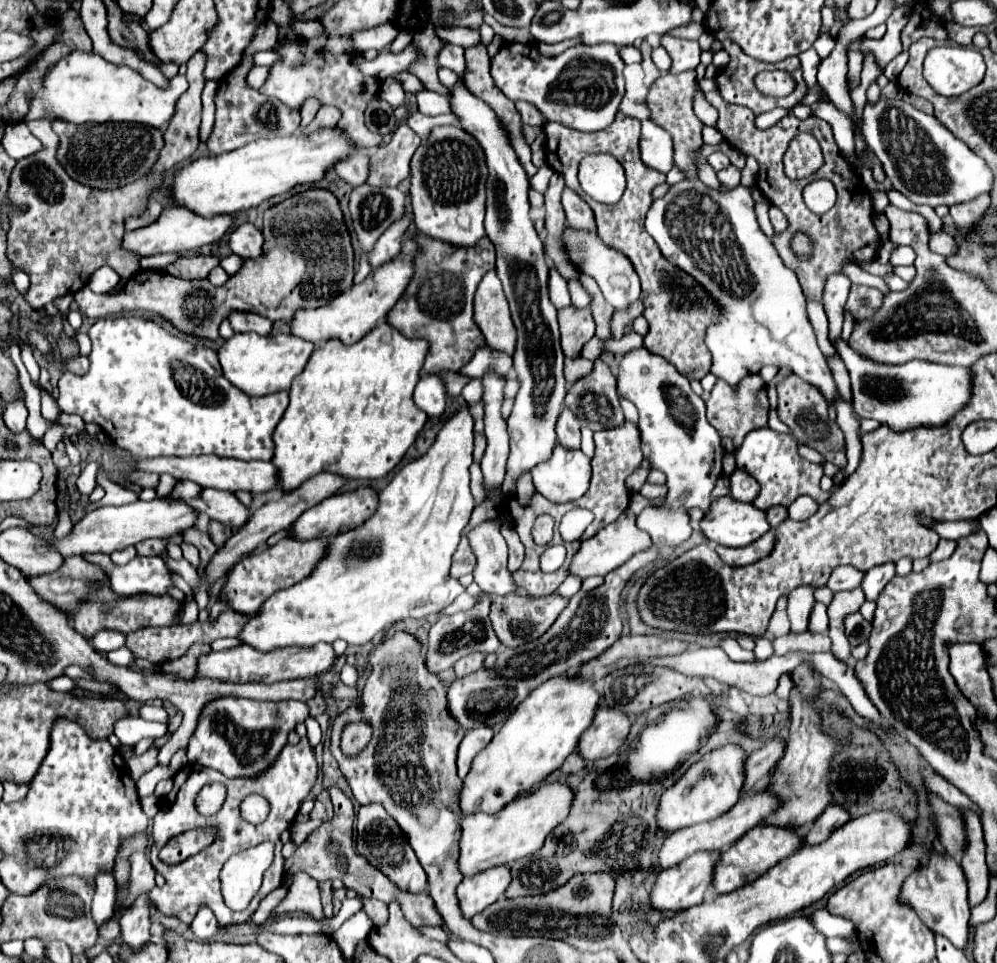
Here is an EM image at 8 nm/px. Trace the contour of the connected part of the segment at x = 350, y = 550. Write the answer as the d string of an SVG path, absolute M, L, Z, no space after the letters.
M464 405L450 421L444 423L428 453L404 465L386 485L386 489L380 491L378 509L374 515L362 525L336 535L328 543L328 549L318 561L316 569L300 583L268 597L262 607L246 621L236 639L262 653L290 645L312 647L316 643L332 643L336 639L344 639L348 645L364 645L374 641L396 621L408 617L422 619L446 609L464 591L458 579L450 577L448 569L450 559L460 543L462 529L468 525L470 513L474 509L468 473L468 467L472 465L472 439L474 419Z

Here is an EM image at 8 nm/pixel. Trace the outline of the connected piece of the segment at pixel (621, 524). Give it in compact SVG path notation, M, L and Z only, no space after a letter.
M626 509L614 523L606 525L604 529L600 529L594 537L590 537L588 541L584 541L578 549L578 553L574 555L574 561L570 565L570 573L578 575L578 577L590 577L590 575L608 575L610 571L618 569L620 565L624 565L624 561L628 561L632 555L646 551L652 547L650 535L642 529L636 527L636 515Z

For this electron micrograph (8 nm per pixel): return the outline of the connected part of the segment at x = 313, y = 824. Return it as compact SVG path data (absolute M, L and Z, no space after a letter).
M306 821L306 823L294 823L290 827L290 839L295 845L301 845L306 839L306 835L312 833L312 829L316 829L320 825L320 821Z

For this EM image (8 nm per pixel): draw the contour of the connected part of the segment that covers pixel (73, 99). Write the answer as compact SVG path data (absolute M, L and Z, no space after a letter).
M72 49L42 77L40 99L30 97L28 115L32 119L62 119L73 124L132 121L162 127L174 115L174 103L186 89L188 79L184 75L172 77L168 89L158 89L130 67L112 65L94 51Z

